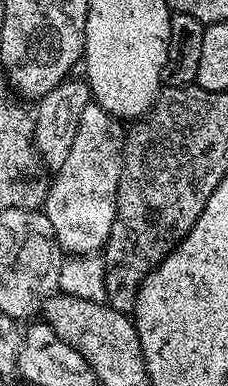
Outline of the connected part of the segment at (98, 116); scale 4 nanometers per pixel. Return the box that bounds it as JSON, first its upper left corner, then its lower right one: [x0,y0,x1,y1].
[43,104,126,255]

